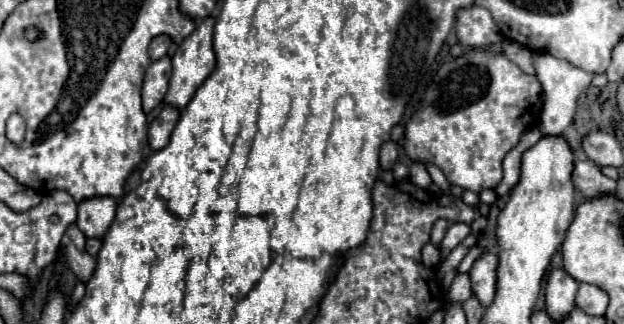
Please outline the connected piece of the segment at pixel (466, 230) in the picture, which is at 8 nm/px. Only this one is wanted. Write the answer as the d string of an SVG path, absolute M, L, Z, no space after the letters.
M454 223L454 225L450 225L450 229L448 229L444 241L440 243L442 259L446 259L448 253L450 253L466 235L470 235L470 227L468 227L468 225L464 225L464 223Z

